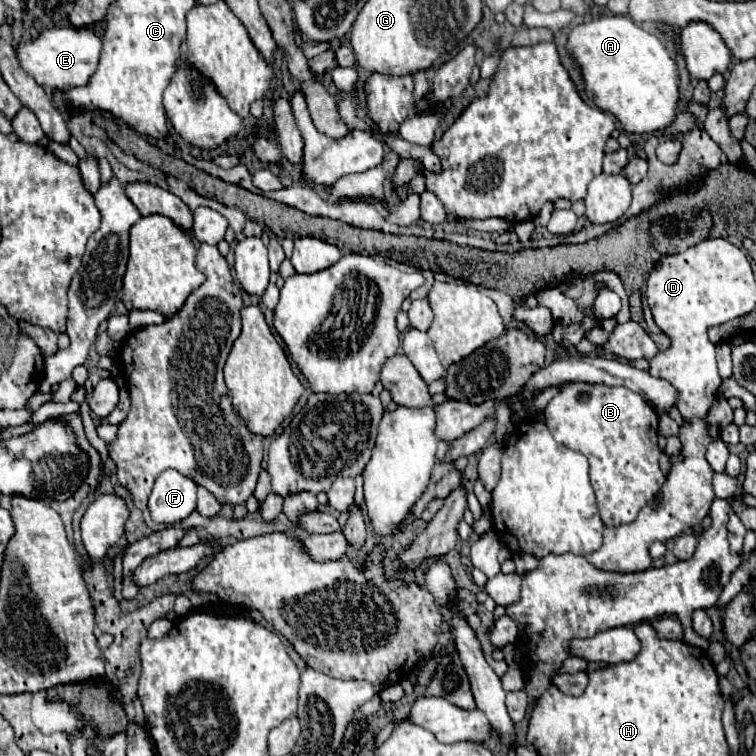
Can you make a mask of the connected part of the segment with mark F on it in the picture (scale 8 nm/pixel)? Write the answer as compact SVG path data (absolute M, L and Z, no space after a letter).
M176 469L162 471L150 493L148 509L154 523L180 523L196 509L196 483Z

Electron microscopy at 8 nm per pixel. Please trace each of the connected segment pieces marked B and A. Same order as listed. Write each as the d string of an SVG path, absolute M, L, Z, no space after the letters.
M568 383L552 397L544 415L554 439L588 459L602 523L606 527L632 523L666 481L658 463L662 453L658 447L658 415L648 401L626 387Z
M602 15L574 27L568 37L568 49L582 69L588 97L592 97L602 111L616 115L628 133L664 131L674 121L680 103L680 73L672 53L660 37L644 31L626 15Z

